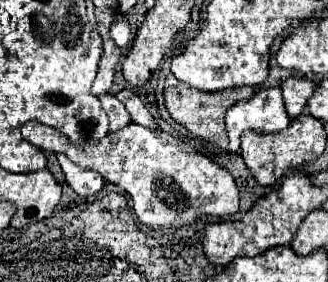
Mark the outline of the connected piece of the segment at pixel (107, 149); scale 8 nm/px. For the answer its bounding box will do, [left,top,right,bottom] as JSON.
[22,122,238,228]

